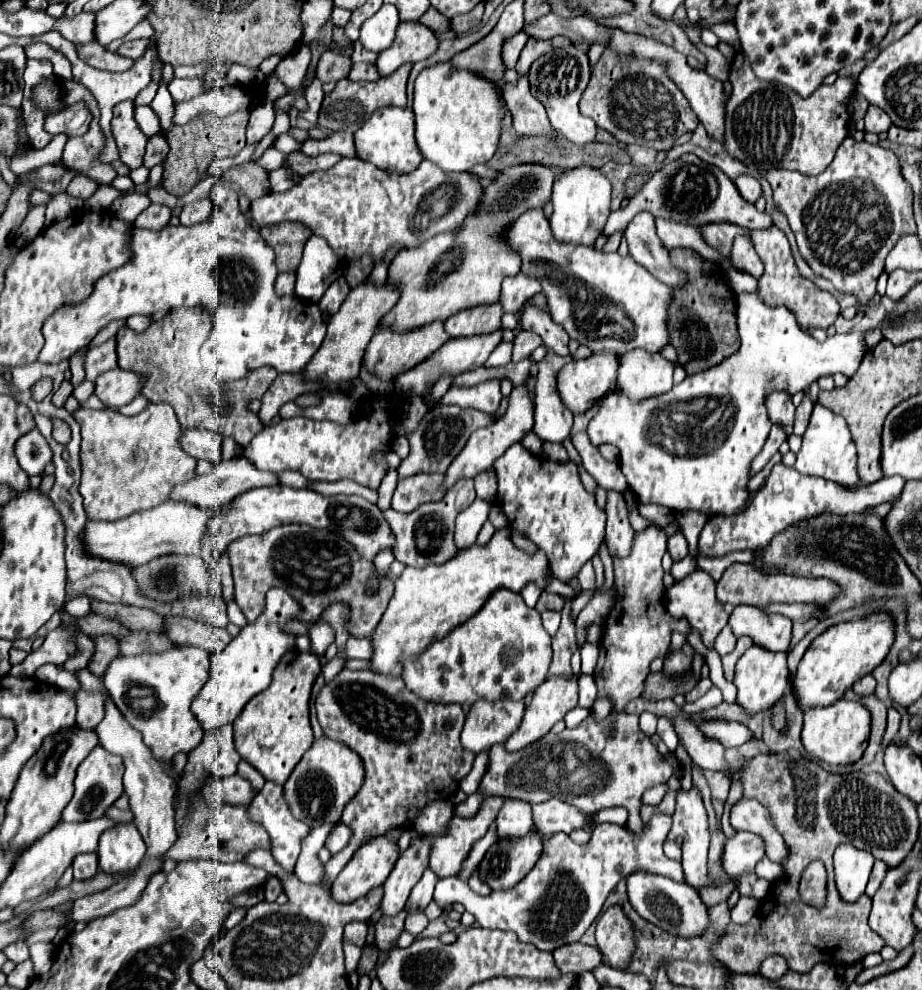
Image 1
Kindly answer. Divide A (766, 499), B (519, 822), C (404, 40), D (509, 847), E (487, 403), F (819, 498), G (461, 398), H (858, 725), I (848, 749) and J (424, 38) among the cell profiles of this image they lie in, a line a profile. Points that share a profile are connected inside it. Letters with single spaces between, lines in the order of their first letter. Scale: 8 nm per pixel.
A F
B
C J
D
E G
H I

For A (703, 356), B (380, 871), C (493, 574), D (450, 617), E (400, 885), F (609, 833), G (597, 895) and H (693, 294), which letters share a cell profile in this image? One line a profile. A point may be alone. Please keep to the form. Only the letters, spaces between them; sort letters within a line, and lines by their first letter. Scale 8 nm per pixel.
A H
B
C D
E
F G

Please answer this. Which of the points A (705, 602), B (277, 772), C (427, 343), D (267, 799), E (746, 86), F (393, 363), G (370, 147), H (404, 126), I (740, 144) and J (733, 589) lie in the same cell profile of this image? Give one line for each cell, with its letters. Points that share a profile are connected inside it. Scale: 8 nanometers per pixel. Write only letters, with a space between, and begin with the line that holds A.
A
B
C F
D
E I
G H
J

